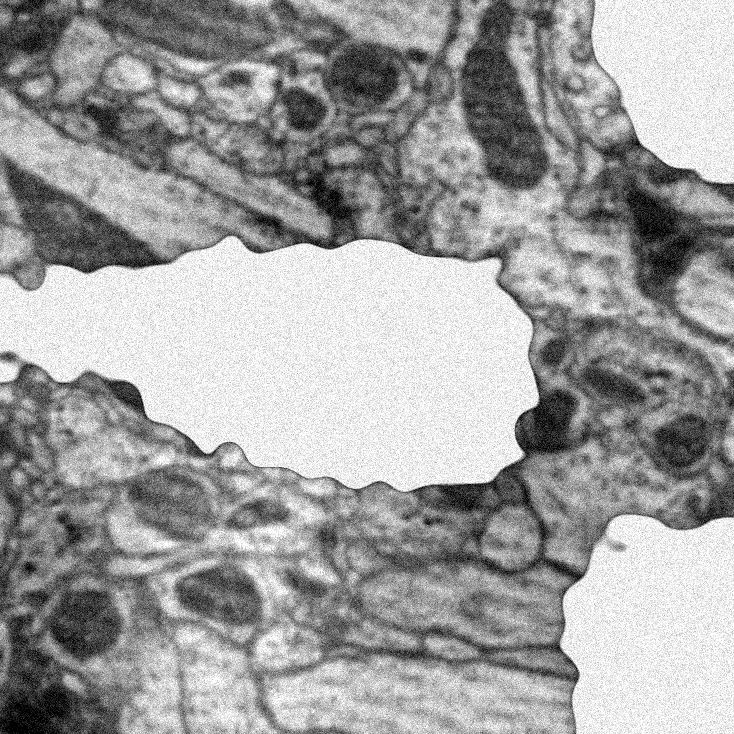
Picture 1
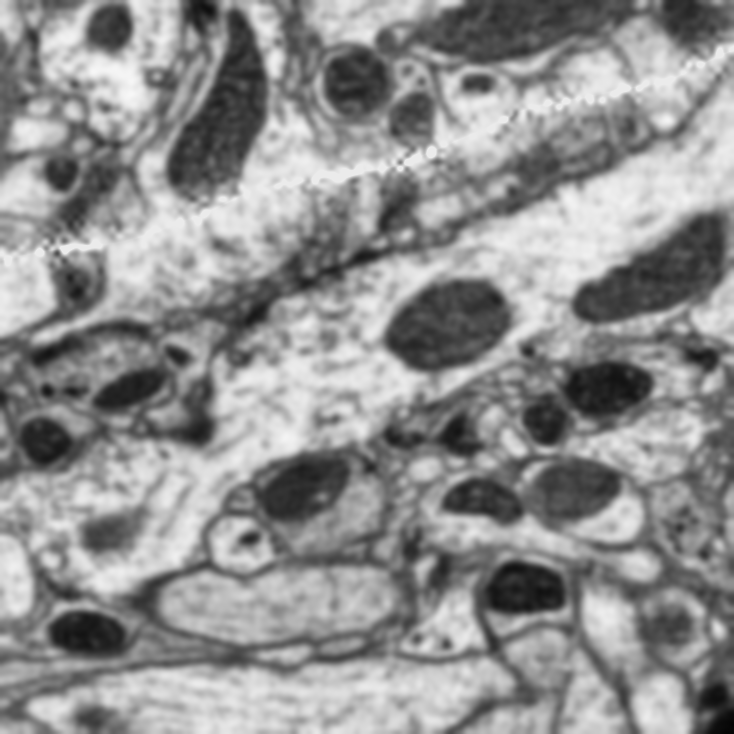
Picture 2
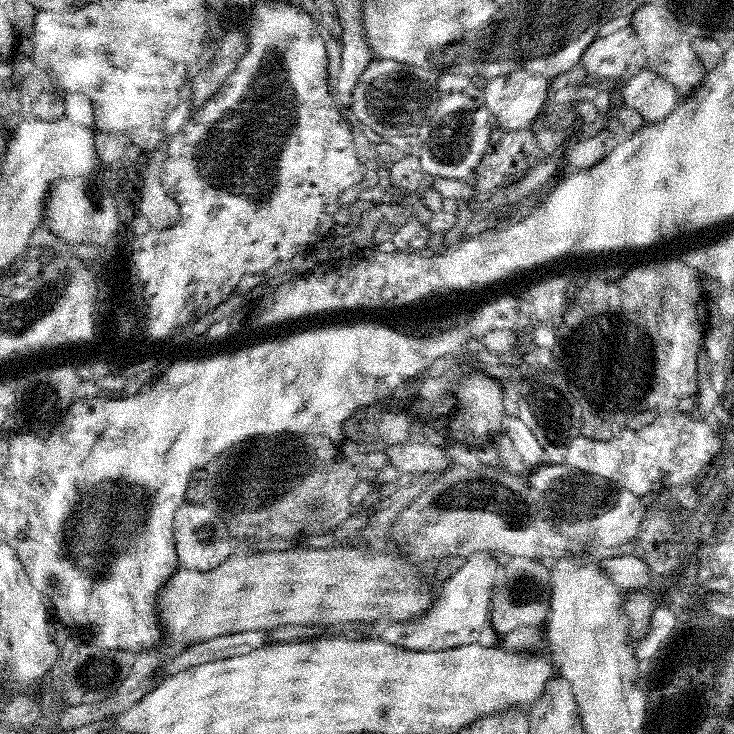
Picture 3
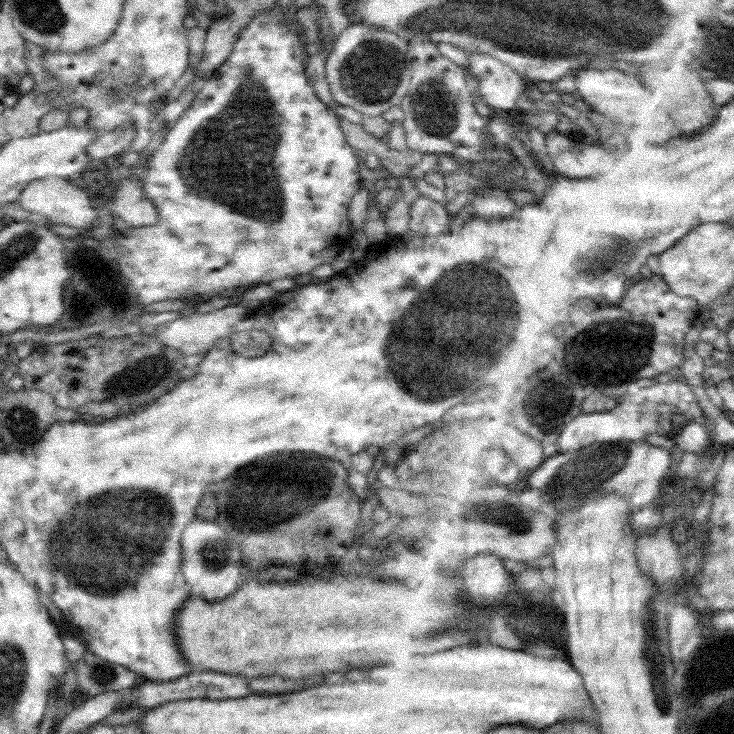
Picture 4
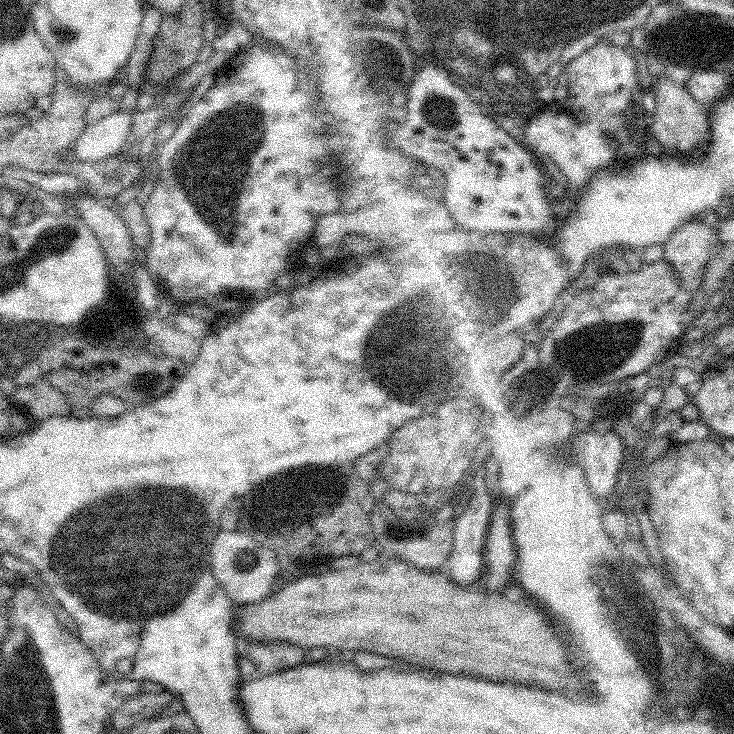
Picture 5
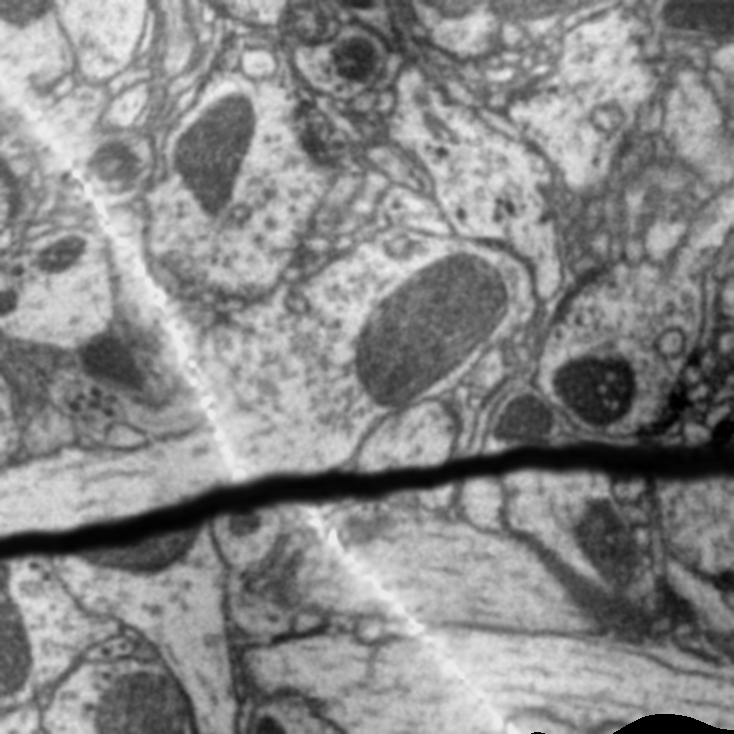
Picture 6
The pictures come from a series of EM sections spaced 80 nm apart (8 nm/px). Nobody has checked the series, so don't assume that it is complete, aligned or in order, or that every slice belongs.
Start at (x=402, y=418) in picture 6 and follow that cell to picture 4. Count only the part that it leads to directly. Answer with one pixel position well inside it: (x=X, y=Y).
(x=451, y=463)

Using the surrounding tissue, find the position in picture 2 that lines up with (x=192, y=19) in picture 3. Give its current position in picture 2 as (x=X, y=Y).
(x=179, y=15)

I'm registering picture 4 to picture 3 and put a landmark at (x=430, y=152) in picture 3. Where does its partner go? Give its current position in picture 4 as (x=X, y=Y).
(x=416, y=125)

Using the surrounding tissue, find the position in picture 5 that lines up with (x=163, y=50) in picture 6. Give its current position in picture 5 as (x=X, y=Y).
(x=158, y=68)

